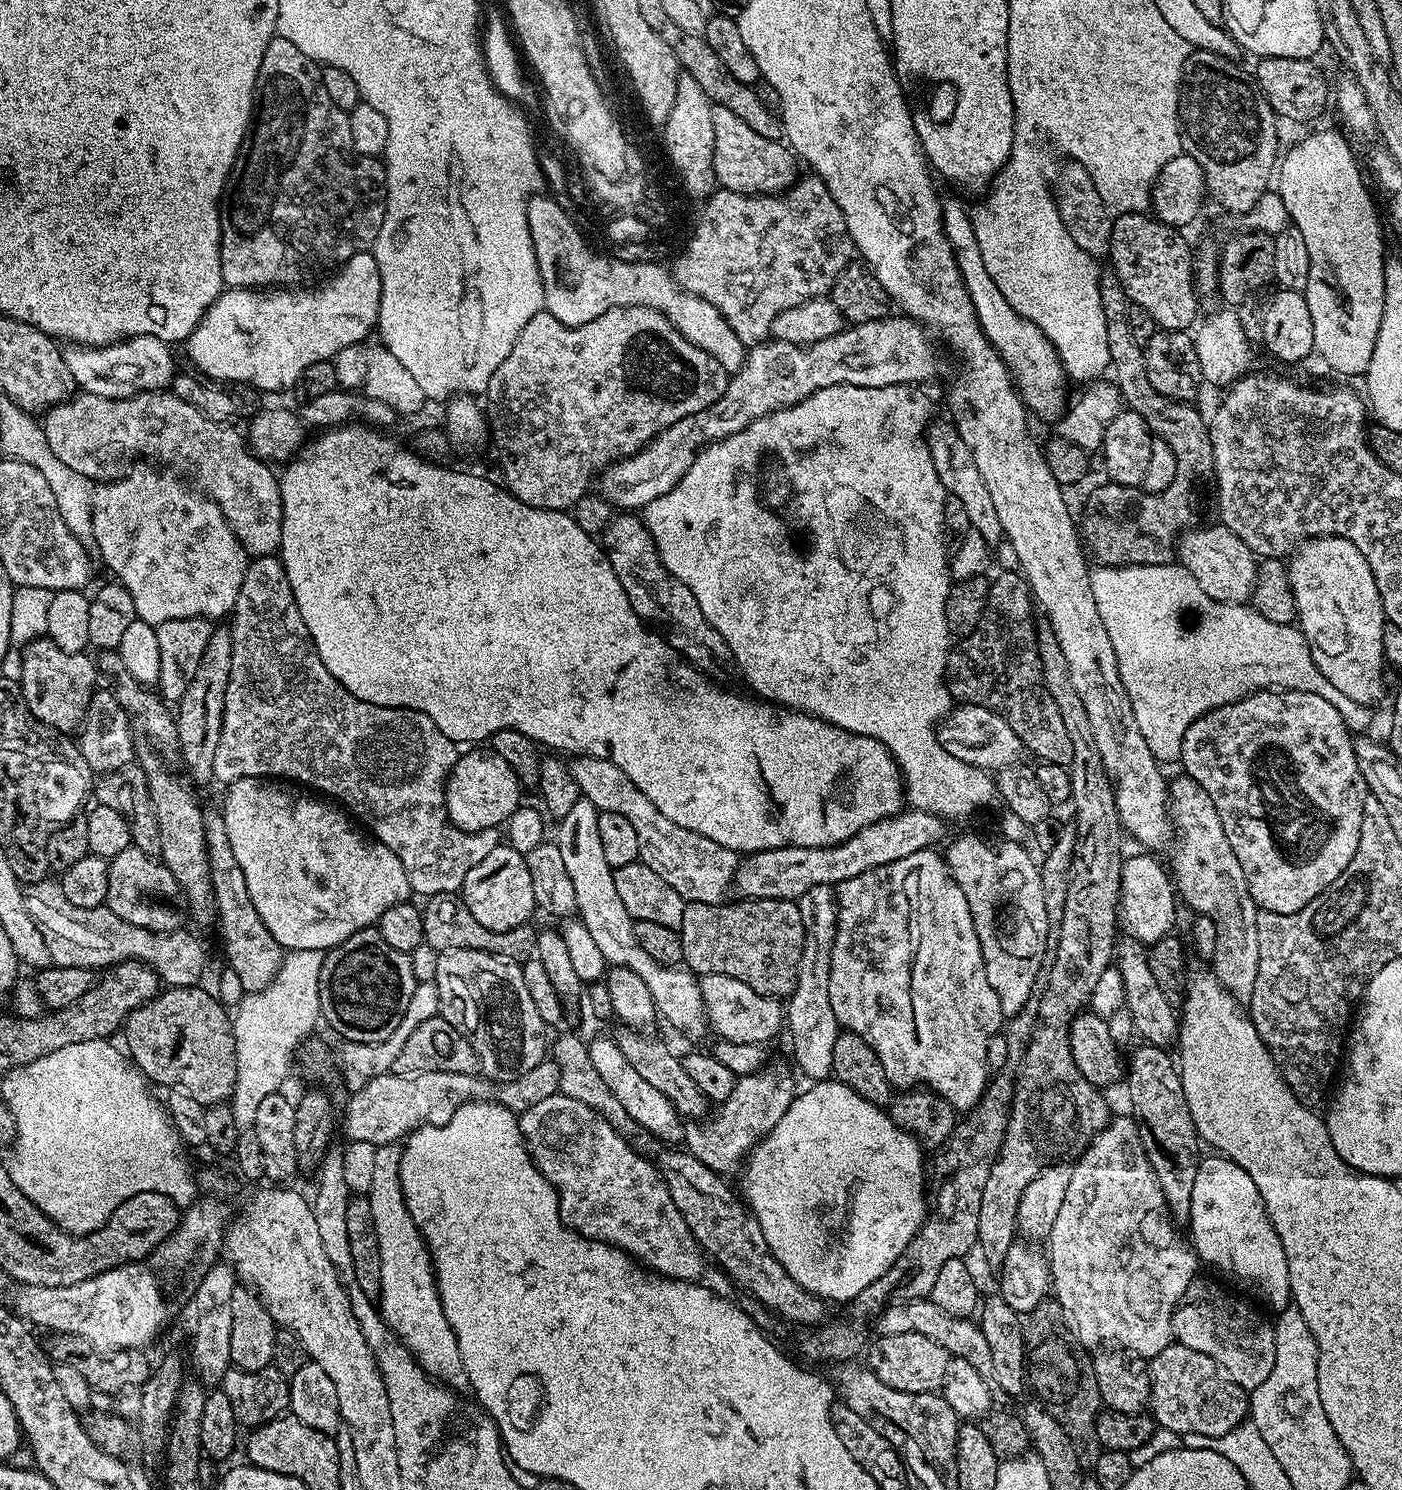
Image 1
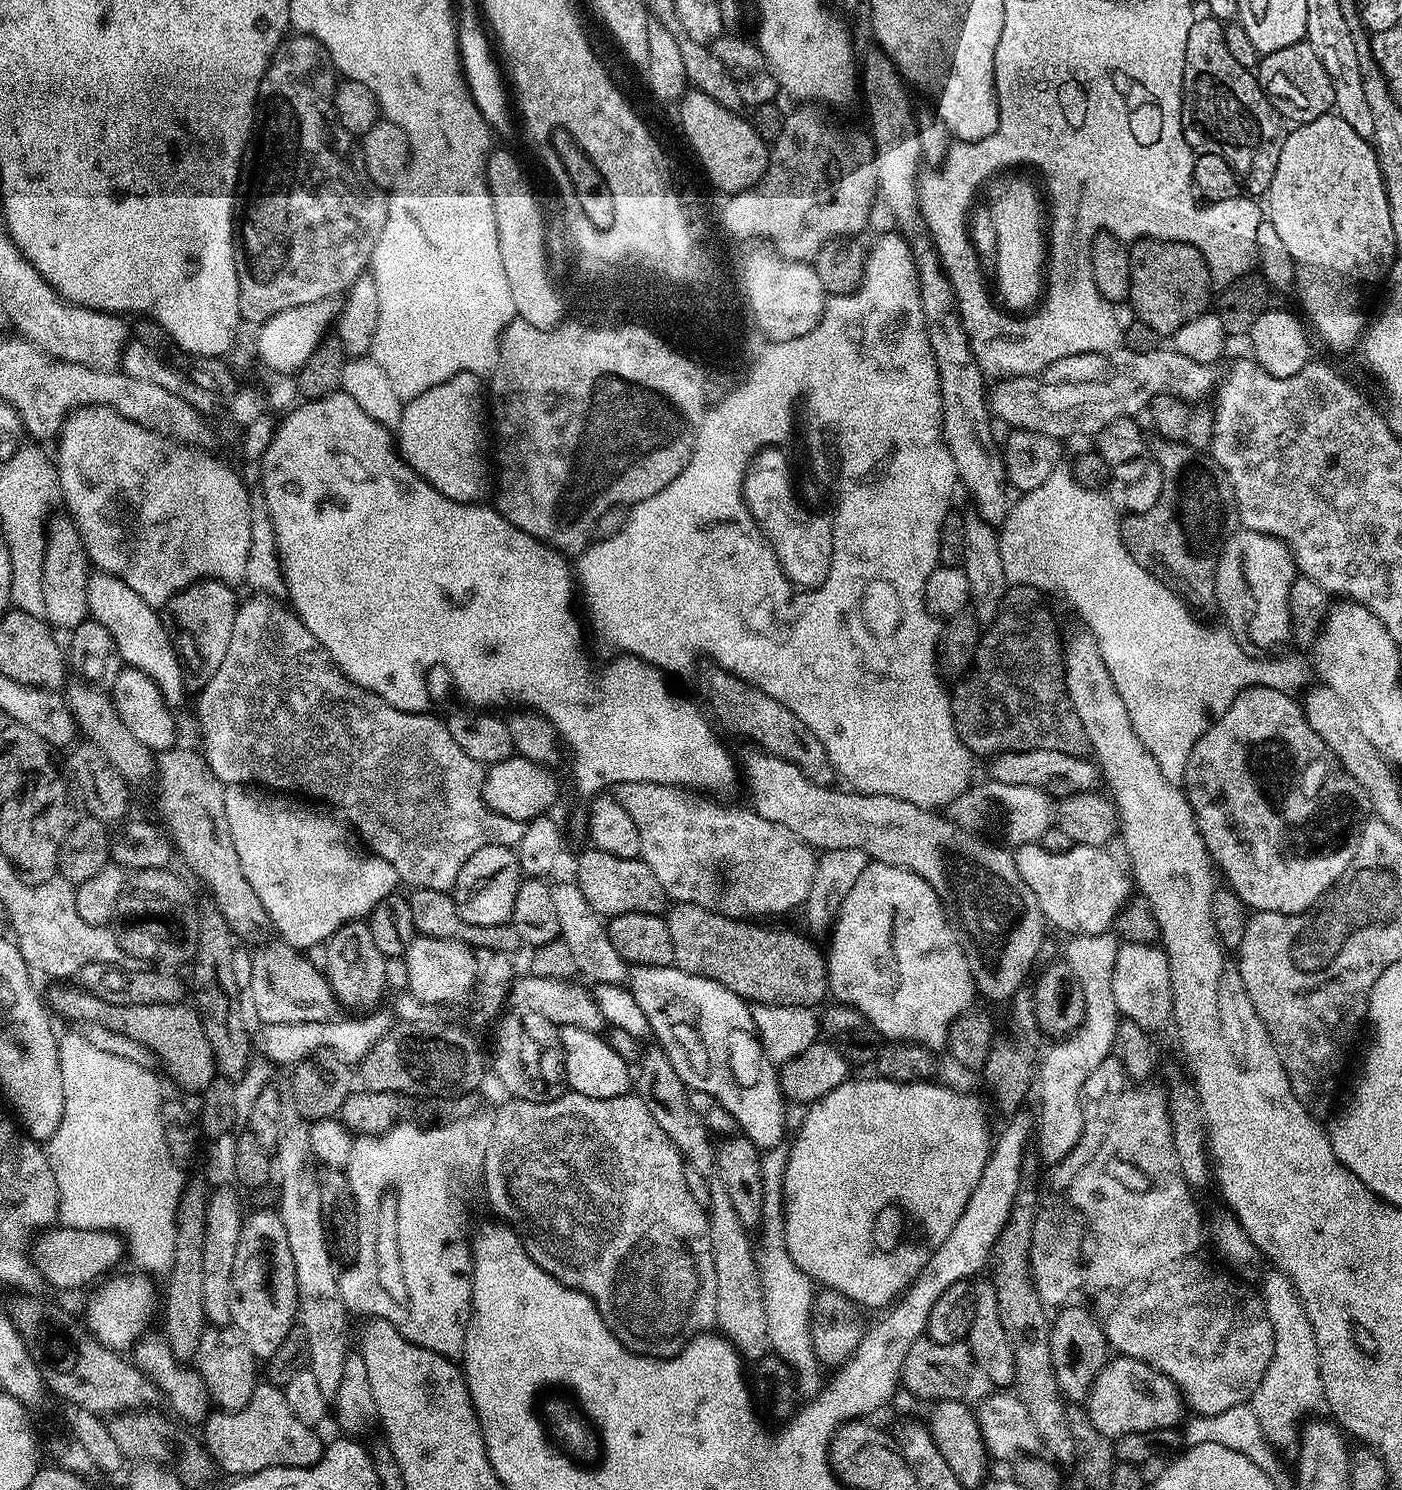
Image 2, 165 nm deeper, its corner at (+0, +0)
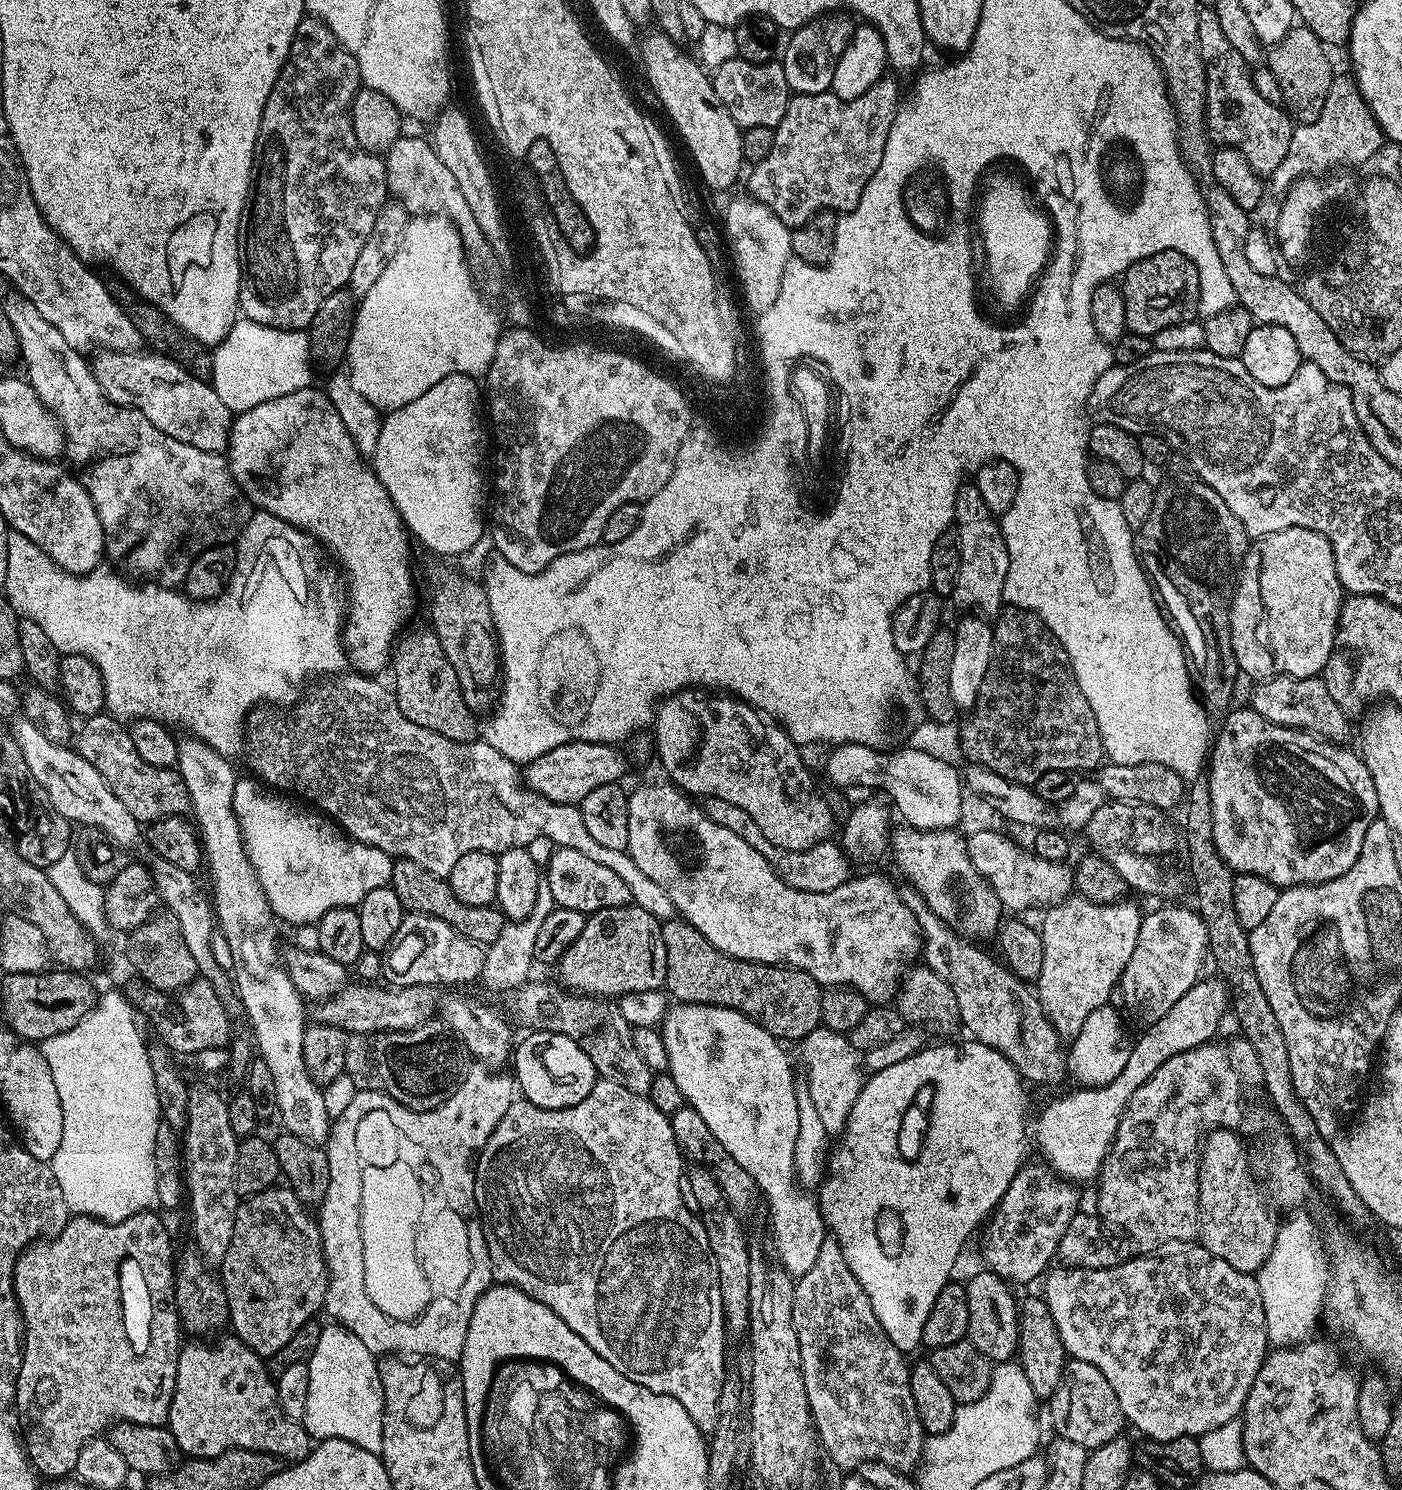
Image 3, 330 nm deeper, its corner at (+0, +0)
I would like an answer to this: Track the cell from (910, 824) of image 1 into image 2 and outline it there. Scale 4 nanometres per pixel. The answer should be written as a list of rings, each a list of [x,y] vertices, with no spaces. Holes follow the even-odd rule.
[[[991,778],[985,781],[985,784],[973,783],[947,805],[946,815],[956,827],[980,830],[976,828],[982,827],[991,818],[995,808],[1001,808],[1004,811],[1004,836],[1009,840],[1007,843],[1012,846],[1037,843],[1042,838],[1042,834],[1046,834],[1046,830],[1053,827],[1054,801],[1043,787],[1018,786]]]

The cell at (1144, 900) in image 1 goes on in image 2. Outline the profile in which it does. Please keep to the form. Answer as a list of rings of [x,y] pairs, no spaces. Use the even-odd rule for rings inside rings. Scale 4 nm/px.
[[[1034,843],[1019,845],[1014,855],[1018,874],[1022,874],[1022,882],[1030,886],[1045,921],[1067,934],[1093,936],[1109,931],[1134,892],[1129,869],[1104,848],[1073,844],[1066,854],[1050,854],[1039,843]]]

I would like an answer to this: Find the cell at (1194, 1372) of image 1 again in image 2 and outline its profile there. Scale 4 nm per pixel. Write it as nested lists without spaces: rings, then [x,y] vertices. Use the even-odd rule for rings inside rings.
[[[1117,1355],[1109,1359],[1092,1383],[1086,1411],[1103,1436],[1115,1438],[1131,1432],[1152,1432],[1155,1428],[1175,1429],[1185,1419],[1186,1405],[1171,1378],[1138,1358]]]

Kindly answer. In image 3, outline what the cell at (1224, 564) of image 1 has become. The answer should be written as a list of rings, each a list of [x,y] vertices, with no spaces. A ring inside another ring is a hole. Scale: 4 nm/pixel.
[[[1287,528],[1253,539],[1240,563],[1234,588],[1230,614],[1232,649],[1236,665],[1245,677],[1253,676],[1253,681],[1259,682],[1273,676],[1292,676],[1297,680],[1323,673],[1336,647],[1340,607],[1346,593],[1340,586],[1330,542],[1322,534],[1305,528]]]

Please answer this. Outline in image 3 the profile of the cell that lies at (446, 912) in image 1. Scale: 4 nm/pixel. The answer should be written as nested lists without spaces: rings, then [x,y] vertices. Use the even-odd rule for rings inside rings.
[[[397,859],[392,866],[391,888],[394,894],[398,894],[398,902],[402,902],[405,913],[421,912],[430,914],[434,918],[442,918],[458,934],[470,938],[476,944],[489,946],[499,936],[505,935],[506,921],[503,912],[495,906],[466,906],[458,902],[458,894],[448,885],[447,879],[443,876],[430,874],[426,866],[418,866],[418,862]]]

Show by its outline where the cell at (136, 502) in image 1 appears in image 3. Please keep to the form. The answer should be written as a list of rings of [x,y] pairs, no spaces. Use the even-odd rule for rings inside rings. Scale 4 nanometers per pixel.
[[[8,290],[2,310],[16,335],[19,355],[24,355],[28,363],[28,383],[62,426],[67,463],[80,467],[78,479],[98,510],[107,555],[121,560],[130,571],[144,576],[140,578],[145,581],[161,586],[183,585],[196,555],[216,544],[235,541],[249,516],[253,515],[253,505],[236,485],[227,459],[221,453],[208,453],[178,442],[158,430],[138,410],[108,400],[95,380],[93,365],[84,361],[85,353],[70,346],[70,342],[66,342],[66,338],[62,338],[62,334],[58,334],[58,330],[54,330],[54,326],[50,326],[50,322],[46,322],[46,318],[42,318],[42,314],[38,314],[38,310],[34,310],[30,301],[19,292]]]

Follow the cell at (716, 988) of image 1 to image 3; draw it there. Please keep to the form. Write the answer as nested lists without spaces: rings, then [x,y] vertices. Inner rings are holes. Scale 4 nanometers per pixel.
[[[823,1026],[806,1034],[799,1041],[798,1048],[800,1060],[804,1063],[802,1076],[808,1081],[810,1102],[814,1102],[818,1118],[822,1118],[825,1137],[839,1137],[850,1118],[850,1110],[854,1110],[854,1102],[858,1102],[858,1094],[866,1079],[865,1057],[852,1045],[845,1033]]]

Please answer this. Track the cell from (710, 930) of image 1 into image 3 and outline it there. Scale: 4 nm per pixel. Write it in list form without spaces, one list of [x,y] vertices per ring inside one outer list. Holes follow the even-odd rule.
[[[673,918],[671,920],[663,921],[662,938],[666,942],[666,978],[664,979],[664,988],[673,1001],[681,1004],[713,1004],[714,1006],[733,1008],[742,1014],[746,1014],[754,1022],[758,1022],[758,1026],[765,1028],[771,1036],[776,1037],[776,1039],[781,1042],[789,1042],[788,1040],[799,1042],[803,1040],[806,1034],[810,1034],[815,1028],[821,1027],[822,985],[820,985],[810,974],[806,974],[797,968],[790,968],[778,964],[755,964],[752,960],[739,960],[733,956],[728,956],[722,950],[715,948],[705,936],[698,934],[698,930],[694,930],[694,926],[690,926],[688,921],[683,918]]]

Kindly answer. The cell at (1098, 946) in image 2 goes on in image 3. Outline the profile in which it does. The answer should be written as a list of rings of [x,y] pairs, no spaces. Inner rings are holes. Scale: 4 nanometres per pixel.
[[[1069,898],[1061,904],[1053,904],[1047,909],[1044,921],[1038,924],[1042,938],[1042,970],[1039,980],[1035,981],[1034,991],[1040,997],[1040,1005],[1050,1018],[1054,1030],[1061,1041],[1071,1042],[1082,1030],[1082,1022],[1094,1014],[1104,1004],[1109,1003],[1117,991],[1126,962],[1134,955],[1134,946],[1138,942],[1138,930],[1142,911],[1136,904],[1121,902],[1118,904],[1095,904],[1083,898]]]

